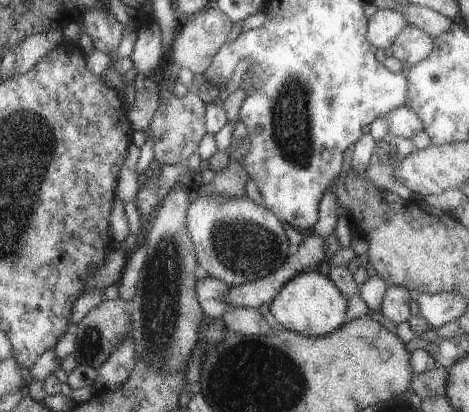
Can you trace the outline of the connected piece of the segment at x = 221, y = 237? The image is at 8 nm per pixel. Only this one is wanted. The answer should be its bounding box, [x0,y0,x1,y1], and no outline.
[186,196,290,286]

